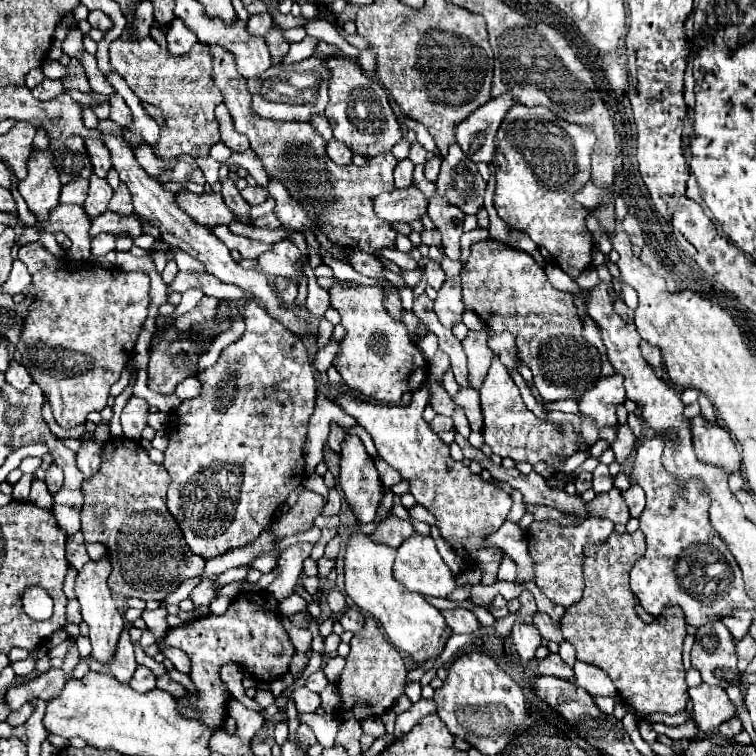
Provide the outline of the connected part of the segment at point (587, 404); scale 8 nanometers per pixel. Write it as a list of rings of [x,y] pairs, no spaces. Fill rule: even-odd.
[[[614,373],[608,377],[602,377],[594,389],[586,391],[584,399],[580,399],[580,411],[584,415],[590,415],[596,419],[598,427],[604,425],[616,425],[616,409],[620,403],[624,403],[624,385],[622,385],[622,375]]]

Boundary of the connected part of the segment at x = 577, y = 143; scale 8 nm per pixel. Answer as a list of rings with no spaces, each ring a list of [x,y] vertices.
[[[516,103],[506,113],[496,133],[496,155],[492,163],[498,167],[494,193],[494,205],[498,215],[508,225],[526,231],[534,243],[548,249],[552,261],[572,279],[576,279],[592,265],[594,235],[586,227],[586,219],[590,213],[586,213],[586,209],[582,209],[582,205],[574,201],[574,193],[582,189],[586,181],[590,181],[590,155],[594,143],[594,131],[590,131],[588,127],[560,121],[556,113],[550,113],[550,109],[546,107],[524,107],[520,103]]]

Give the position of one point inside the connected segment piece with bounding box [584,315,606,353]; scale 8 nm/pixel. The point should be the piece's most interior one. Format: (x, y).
(592, 333)

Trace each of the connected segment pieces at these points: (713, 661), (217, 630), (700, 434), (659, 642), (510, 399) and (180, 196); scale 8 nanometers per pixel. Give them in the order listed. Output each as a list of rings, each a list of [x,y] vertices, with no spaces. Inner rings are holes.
[[[722,621],[702,625],[696,631],[692,647],[692,667],[702,675],[704,683],[720,685],[722,689],[738,685],[740,671],[736,667],[736,639]]]
[[[266,591],[240,595],[220,617],[198,617],[190,623],[168,629],[164,643],[186,651],[192,661],[190,679],[196,687],[196,693],[188,691],[184,697],[176,699],[178,711],[182,713],[182,717],[198,717],[198,721],[206,721],[206,725],[210,725],[210,729],[214,731],[228,715],[230,693],[226,689],[226,683],[220,679],[220,669],[224,665],[234,663],[244,669],[252,679],[272,683],[280,675],[288,673],[290,659],[296,651],[286,631],[278,623],[278,603]]]
[[[694,417],[690,419],[690,431],[696,457],[702,463],[724,469],[726,473],[742,471],[742,455],[724,427],[710,425],[702,417]]]
[[[642,531],[634,533],[612,533],[610,539],[598,547],[590,547],[586,551],[584,561],[584,595],[582,599],[568,607],[560,625],[564,639],[570,641],[576,649],[578,661],[596,665],[604,669],[612,683],[618,689],[618,695],[624,705],[630,705],[634,711],[642,715],[650,713],[668,713],[676,715],[686,709],[688,703],[688,687],[684,681],[684,667],[682,667],[682,641],[686,637],[686,621],[684,613],[678,607],[664,609],[662,617],[658,617],[654,623],[644,623],[636,611],[634,611],[634,597],[630,591],[630,569],[634,563],[646,553],[646,541],[642,537]]]
[[[498,353],[492,357],[492,365],[488,369],[486,381],[480,389],[482,415],[484,415],[484,443],[490,445],[492,453],[500,457],[512,457],[514,461],[528,461],[532,465],[544,461],[552,469],[558,469],[562,461],[580,451],[580,435],[574,431],[572,423],[548,423],[538,419],[522,401],[518,387],[514,385],[508,369],[498,361]]]
[[[178,191],[176,193],[178,205],[200,225],[212,227],[212,225],[228,225],[234,221],[234,213],[226,209],[226,203],[222,201],[220,193],[190,193],[190,191]]]

